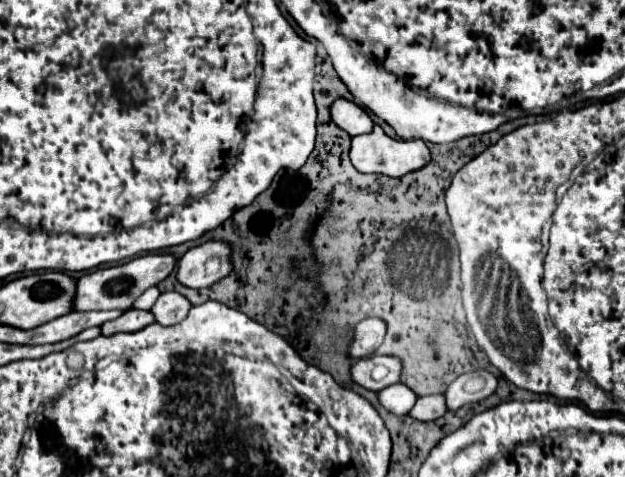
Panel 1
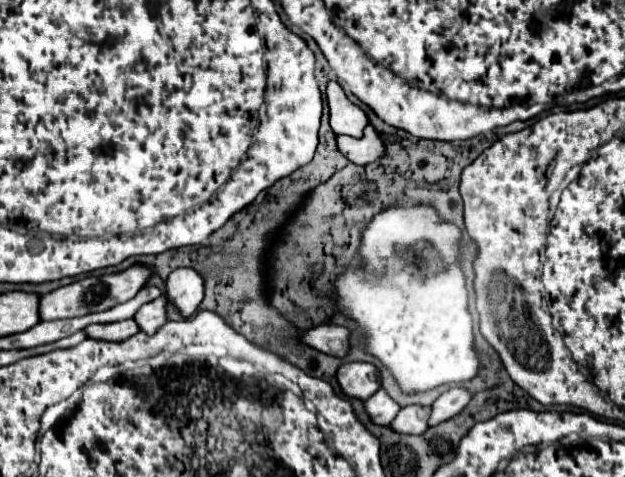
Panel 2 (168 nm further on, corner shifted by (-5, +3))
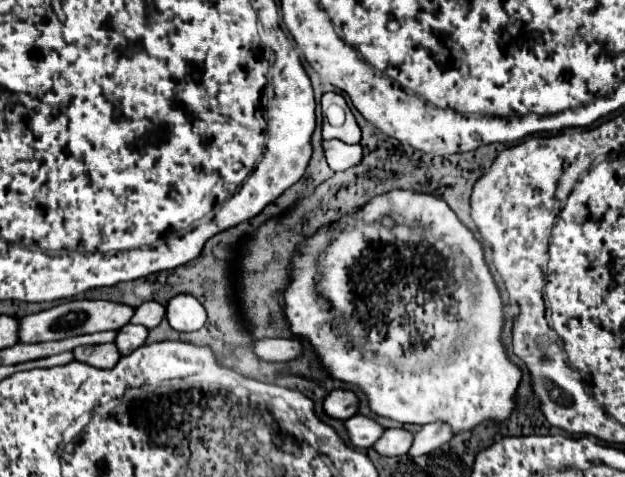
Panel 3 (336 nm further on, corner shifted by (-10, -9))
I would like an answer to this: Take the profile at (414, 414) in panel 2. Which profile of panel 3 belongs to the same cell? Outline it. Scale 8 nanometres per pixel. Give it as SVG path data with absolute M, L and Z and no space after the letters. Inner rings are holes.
M393 428L383 432L383 436L373 444L373 450L383 456L401 456L401 454L407 454L407 450L411 448L411 442L413 442L413 436L407 430Z

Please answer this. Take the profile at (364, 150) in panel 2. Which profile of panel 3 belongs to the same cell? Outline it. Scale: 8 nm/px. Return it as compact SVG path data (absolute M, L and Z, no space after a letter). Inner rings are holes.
M323 140L323 152L333 172L341 172L359 164L363 156L359 144L343 144L341 140Z

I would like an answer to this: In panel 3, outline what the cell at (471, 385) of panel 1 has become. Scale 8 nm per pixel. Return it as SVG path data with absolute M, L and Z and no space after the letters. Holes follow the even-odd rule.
M433 422L433 424L427 424L423 426L415 438L413 438L413 444L409 448L409 456L423 456L423 454L429 454L433 452L435 448L443 446L445 442L449 442L453 438L451 434L451 428L443 422Z

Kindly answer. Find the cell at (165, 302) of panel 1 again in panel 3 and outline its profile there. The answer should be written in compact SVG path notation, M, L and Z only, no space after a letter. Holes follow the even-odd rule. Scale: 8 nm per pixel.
M125 324L115 336L115 346L117 346L121 358L131 354L139 346L143 346L145 338L147 338L147 328L137 326L137 324Z

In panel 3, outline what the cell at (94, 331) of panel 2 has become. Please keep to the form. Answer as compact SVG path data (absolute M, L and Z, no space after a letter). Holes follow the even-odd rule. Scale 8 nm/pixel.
M99 344L99 346L79 346L73 350L77 362L95 366L95 368L113 368L119 362L119 352L115 344Z

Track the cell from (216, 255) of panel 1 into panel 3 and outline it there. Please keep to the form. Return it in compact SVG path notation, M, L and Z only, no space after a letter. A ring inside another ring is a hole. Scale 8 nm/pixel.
M179 294L167 304L167 320L173 330L193 332L205 324L207 314L191 294Z

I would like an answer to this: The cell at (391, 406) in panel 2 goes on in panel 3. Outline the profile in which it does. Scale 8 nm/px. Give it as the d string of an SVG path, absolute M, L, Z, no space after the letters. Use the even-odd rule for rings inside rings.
M353 416L349 420L345 420L345 430L349 436L349 444L355 448L369 448L373 446L379 436L383 434L383 428L367 416Z

